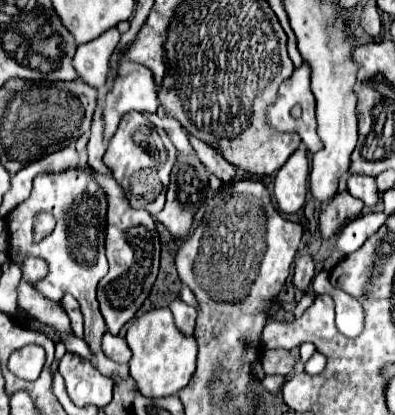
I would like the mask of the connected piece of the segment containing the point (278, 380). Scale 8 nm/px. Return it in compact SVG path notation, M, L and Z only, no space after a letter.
M268 375L268 377L264 377L264 389L266 391L270 391L270 393L276 393L278 389L282 389L282 385L284 385L284 381L286 381L286 377L284 375Z

